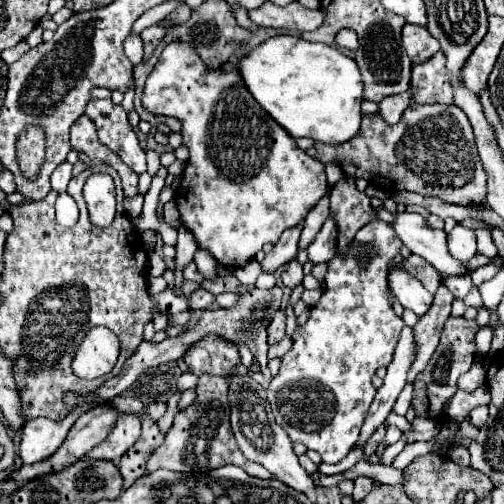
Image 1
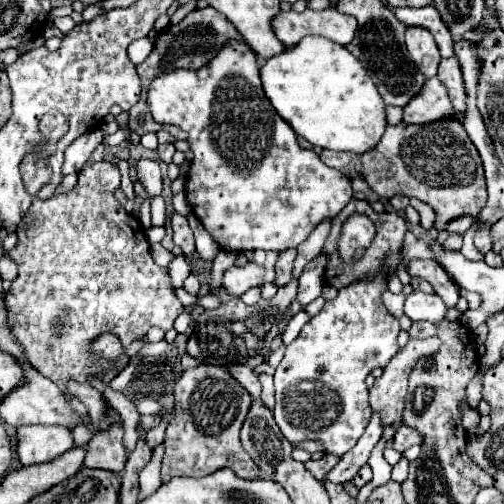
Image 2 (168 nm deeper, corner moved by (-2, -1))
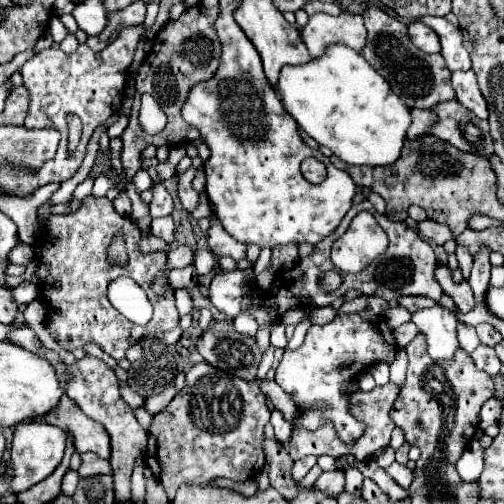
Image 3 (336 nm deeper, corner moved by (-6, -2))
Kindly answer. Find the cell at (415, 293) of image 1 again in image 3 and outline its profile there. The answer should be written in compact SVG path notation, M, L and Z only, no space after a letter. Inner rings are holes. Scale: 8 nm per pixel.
M433 305L429 309L417 309L411 315L411 321L427 337L431 359L451 359L451 353L457 349L457 317L441 307Z

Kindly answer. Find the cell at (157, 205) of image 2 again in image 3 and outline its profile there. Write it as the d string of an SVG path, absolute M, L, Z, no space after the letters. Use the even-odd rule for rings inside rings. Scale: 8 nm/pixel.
M171 215L153 219L153 221L151 221L151 231L153 231L155 237L161 237L161 239L165 239L167 243L171 243L171 241L173 241L173 219L171 219Z

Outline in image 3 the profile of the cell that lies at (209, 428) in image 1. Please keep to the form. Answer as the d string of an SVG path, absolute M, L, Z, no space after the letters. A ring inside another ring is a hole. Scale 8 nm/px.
M197 363L185 373L185 391L153 417L147 453L155 459L155 475L169 499L181 483L203 483L215 477L245 481L263 469L263 427L271 411L255 381L233 377L209 363Z

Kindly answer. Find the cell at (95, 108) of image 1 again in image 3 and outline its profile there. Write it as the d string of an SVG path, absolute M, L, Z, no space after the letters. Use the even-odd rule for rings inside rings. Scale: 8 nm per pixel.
M153 183L151 191L153 191L153 199L149 203L151 217L171 215L171 211L173 211L173 199L171 199L169 191L163 187L163 183Z

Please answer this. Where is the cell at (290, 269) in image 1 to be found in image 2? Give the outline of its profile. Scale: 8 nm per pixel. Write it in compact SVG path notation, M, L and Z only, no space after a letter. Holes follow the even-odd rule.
M295 248L279 252L277 264L275 264L275 272L277 272L275 284L287 284L287 282L293 278L293 276L291 276L291 268L293 268L295 256L297 256L297 250L295 250Z

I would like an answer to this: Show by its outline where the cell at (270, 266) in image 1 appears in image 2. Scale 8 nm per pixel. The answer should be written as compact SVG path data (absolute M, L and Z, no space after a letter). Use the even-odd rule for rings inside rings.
M253 262L245 264L245 266L233 266L229 270L225 270L223 274L223 282L221 286L231 294L231 296L241 296L245 294L249 288L253 286L261 286L263 284L263 266L257 266Z

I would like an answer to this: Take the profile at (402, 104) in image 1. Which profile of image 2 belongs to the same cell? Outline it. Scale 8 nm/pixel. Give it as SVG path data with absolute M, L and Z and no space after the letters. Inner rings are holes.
M429 78L423 90L405 106L403 122L425 124L439 122L439 118L459 118L459 122L463 122L463 114L451 106L447 88L437 78Z

